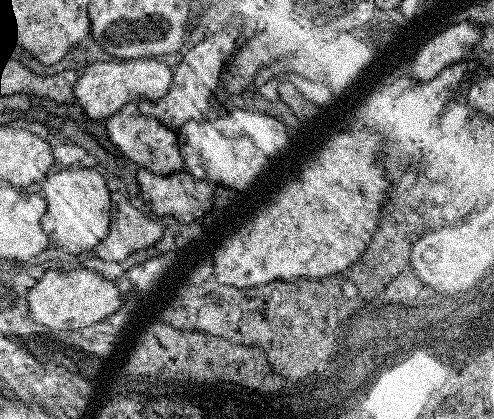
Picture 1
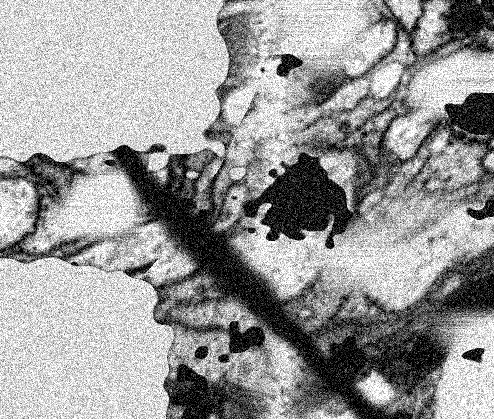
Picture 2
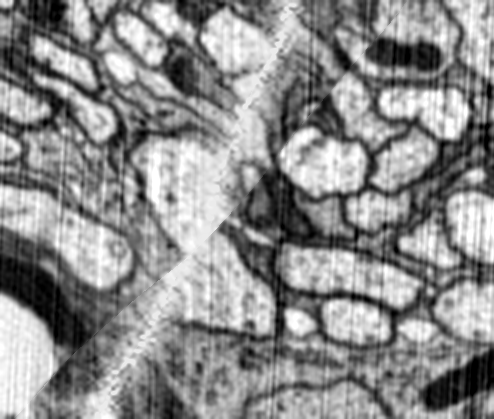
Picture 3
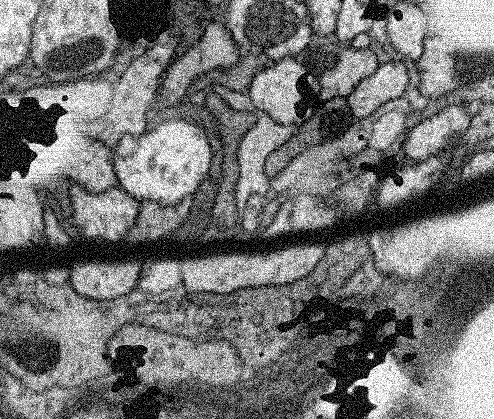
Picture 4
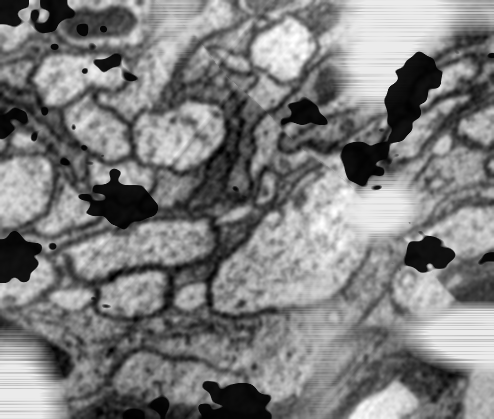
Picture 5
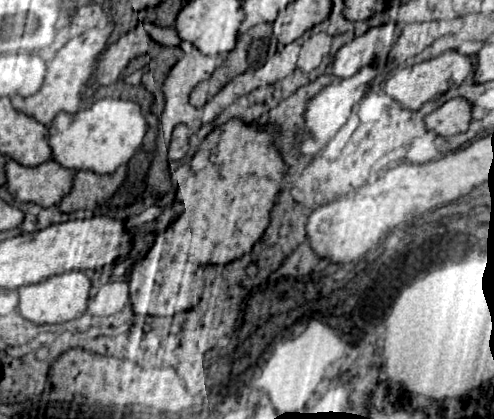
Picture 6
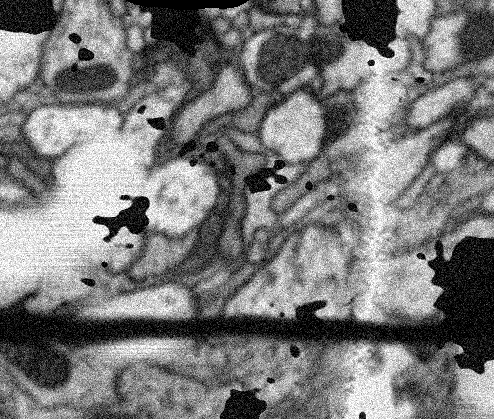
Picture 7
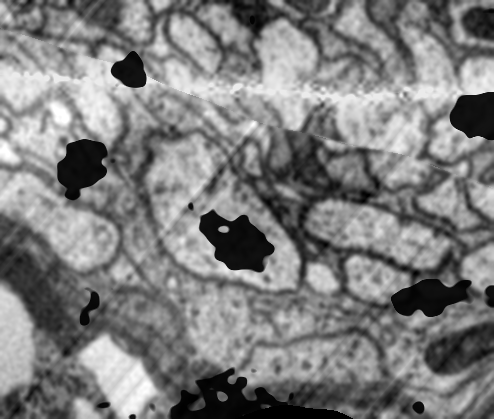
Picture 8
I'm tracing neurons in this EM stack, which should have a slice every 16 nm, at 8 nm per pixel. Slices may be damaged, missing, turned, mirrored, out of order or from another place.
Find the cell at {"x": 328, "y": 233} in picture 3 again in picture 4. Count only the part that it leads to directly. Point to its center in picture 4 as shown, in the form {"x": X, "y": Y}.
{"x": 154, "y": 226}

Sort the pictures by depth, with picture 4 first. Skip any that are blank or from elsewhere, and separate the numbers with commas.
4, 7, 6, 8, 1, 5, 2, 3

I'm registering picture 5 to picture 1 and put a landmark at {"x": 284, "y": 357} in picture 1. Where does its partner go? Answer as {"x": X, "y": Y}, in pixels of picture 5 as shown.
{"x": 265, "y": 382}

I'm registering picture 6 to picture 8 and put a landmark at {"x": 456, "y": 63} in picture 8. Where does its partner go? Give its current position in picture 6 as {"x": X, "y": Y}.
{"x": 47, "y": 64}

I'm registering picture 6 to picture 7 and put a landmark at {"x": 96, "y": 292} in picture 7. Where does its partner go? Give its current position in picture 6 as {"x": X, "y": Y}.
{"x": 26, "y": 223}

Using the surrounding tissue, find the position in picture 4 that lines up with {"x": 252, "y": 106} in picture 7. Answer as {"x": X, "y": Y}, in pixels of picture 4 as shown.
{"x": 240, "y": 65}

